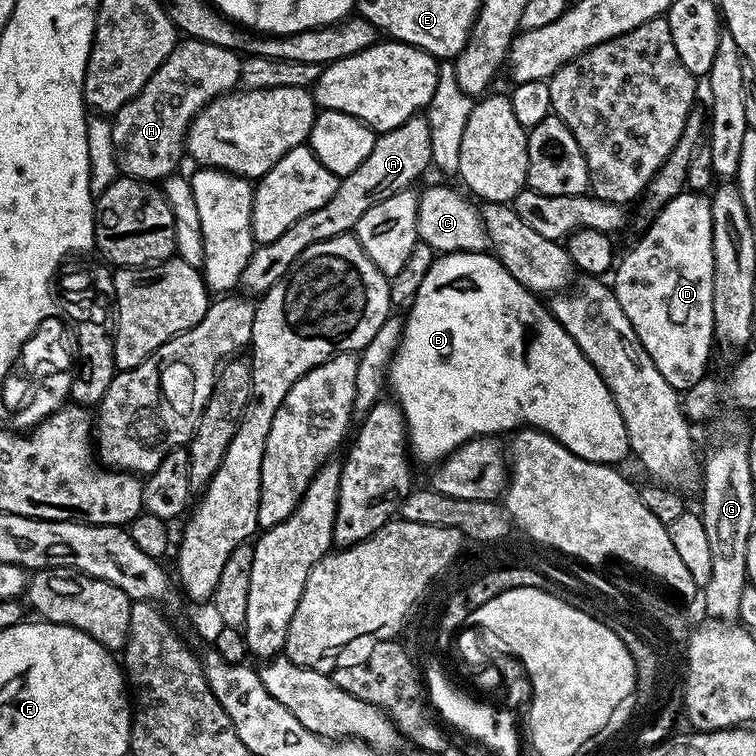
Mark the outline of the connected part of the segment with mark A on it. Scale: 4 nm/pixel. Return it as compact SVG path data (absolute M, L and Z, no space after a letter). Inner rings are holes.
M424 114L411 116L409 120L402 122L402 126L379 133L374 142L374 150L370 150L366 162L362 162L358 170L341 179L334 198L330 198L326 206L318 206L318 210L298 218L298 222L294 222L294 226L290 226L290 230L286 230L282 238L274 238L274 242L253 247L252 256L246 262L246 270L242 270L239 287L245 288L245 293L268 292L270 286L278 283L286 274L286 270L290 270L302 250L326 238L349 235L355 229L358 218L362 218L362 214L366 214L370 206L378 206L382 198L390 198L390 194L398 194L402 190L412 188L415 180L427 168L429 170L431 164L430 126Z

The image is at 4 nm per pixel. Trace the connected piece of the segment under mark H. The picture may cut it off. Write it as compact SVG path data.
M184 38L176 45L176 49L150 74L150 82L142 86L142 90L122 110L118 110L111 117L112 137L116 151L116 167L125 176L132 176L136 180L149 182L163 182L165 178L173 175L180 164L180 159L186 156L186 141L188 128L193 118L219 96L233 91L240 82L241 57L233 49L214 46L205 40Z

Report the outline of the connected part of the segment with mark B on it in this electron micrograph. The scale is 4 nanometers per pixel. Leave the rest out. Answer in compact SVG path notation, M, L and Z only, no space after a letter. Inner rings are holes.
M491 251L446 252L437 255L430 270L426 270L426 278L422 278L422 286L418 286L416 297L412 299L404 316L404 333L392 359L392 367L388 369L387 378L390 392L393 392L391 395L404 412L404 427L408 429L410 452L415 459L417 456L422 463L432 466L443 460L455 448L462 446L467 440L473 440L476 436L496 436L501 434L500 432L508 431L511 433L525 426L544 432L547 436L553 436L562 446L566 446L566 450L570 450L578 458L595 464L616 466L624 455L626 457L629 455L626 426L622 422L622 414L618 414L618 406L606 382L602 382L598 370L594 370L594 366L584 357L582 350L578 350L574 338L570 338L570 334L562 330L562 326L552 316L551 307L540 300L543 299L526 286L522 286L518 278L514 278L514 274L510 274L510 270L506 270L506 266L502 266L502 262L497 260Z

